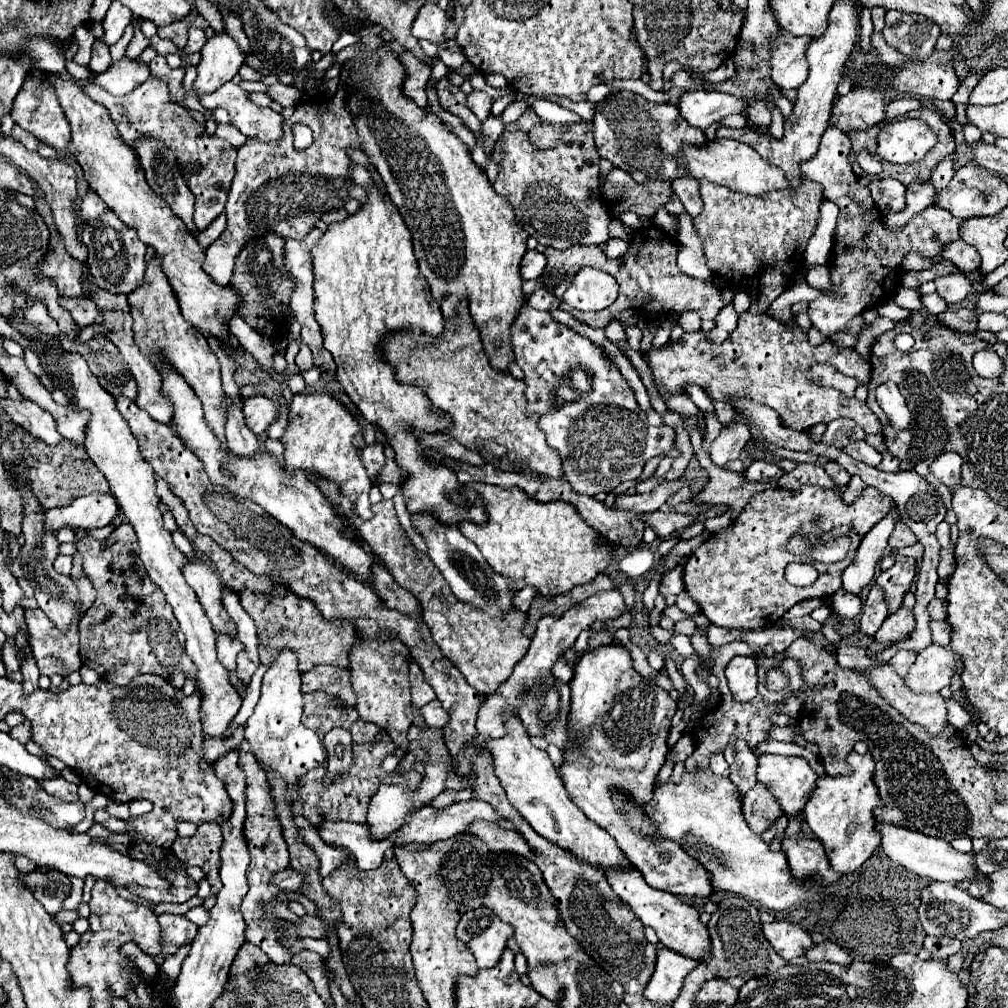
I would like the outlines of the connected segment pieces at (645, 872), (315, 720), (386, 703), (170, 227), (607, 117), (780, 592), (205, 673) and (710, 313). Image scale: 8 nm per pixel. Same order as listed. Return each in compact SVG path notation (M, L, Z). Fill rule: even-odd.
M609 643L601 645L597 649L591 649L579 657L579 663L575 667L575 675L569 683L571 687L571 711L569 711L569 739L579 739L581 745L575 747L573 743L563 751L563 765L559 769L559 775L563 779L563 785L571 797L571 801L583 809L583 813L597 823L601 829L605 829L619 845L619 849L629 859L629 865L639 869L643 879L653 889L663 889L673 895L685 895L685 897L709 897L713 893L711 881L707 871L701 867L701 863L693 857L689 857L679 843L671 839L659 839L657 827L649 821L649 817L643 811L643 805L651 801L655 777L659 769L665 763L665 749L667 749L667 733L669 733L669 721L677 711L677 703L669 697L667 691L663 691L653 679L647 679L639 675L633 667L631 653L621 643ZM613 791L625 791L629 803L619 809L613 805Z
M313 691L303 695L303 717L301 723L319 735L333 727L355 727L357 711L353 707L337 707L335 699L323 691ZM333 703L333 705L331 705Z
M357 639L351 649L351 683L357 693L357 711L363 721L371 721L385 729L397 743L397 729L409 729L411 713L411 685L409 685L409 649L401 641L369 643Z
M43 75L47 81L55 85L57 99L65 111L67 121L71 123L73 139L67 151L75 157L81 165L85 179L89 181L91 189L103 199L103 203L115 211L115 215L127 223L127 227L135 227L139 239L155 251L161 259L161 269L167 275L183 317L197 327L205 337L215 337L219 343L231 335L229 319L239 311L239 293L233 287L215 285L215 281L201 269L205 251L199 247L197 239L187 231L185 223L151 191L145 181L143 169L139 167L139 159L135 151L121 141L117 127L113 125L111 117L107 115L105 107L89 99L83 89L73 81L61 81L53 75Z
M615 91L597 103L593 117L593 135L599 155L611 161L615 167L627 171L637 183L645 183L649 179L671 183L675 179L689 177L681 163L685 145L707 145L705 133L697 127L691 127L679 115L679 109L675 105L651 103L631 91Z
M801 487L797 491L771 489L755 495L751 503L743 509L743 513L721 533L711 535L687 561L687 593L697 601L703 615L719 627L727 629L765 629L777 625L777 621L799 601L803 599L827 599L835 591L841 589L841 573L855 559L855 551L865 537L865 533L879 523L887 511L891 509L891 499L867 487L863 497L855 503L847 505L841 495L832 489L821 487ZM749 513L759 513L749 519ZM807 513L815 513L815 529L817 537L829 533L849 535L853 539L851 551L843 561L837 563L817 563L819 571L817 583L809 587L795 587L785 581L785 567L791 561L805 561L803 557L795 557L787 553L787 539L793 533L801 533L811 521ZM749 565L755 571L757 579L749 579Z
M17 293L15 297L15 311L19 315L13 315L9 325L17 329L29 343L31 349L39 355L41 363L47 367L47 375L53 383L53 397L69 397L69 401L81 409L91 411L91 421L87 425L87 439L85 439L85 449L93 463L99 467L99 471L107 477L109 487L127 517L127 521L133 525L137 537L139 537L139 547L141 547L141 561L151 577L153 583L157 583L165 597L167 603L173 607L173 613L181 625L181 631L185 633L185 651L189 659L197 665L197 685L203 691L203 701L201 701L201 717L203 717L203 731L207 737L223 737L227 725L231 719L237 715L241 707L241 697L229 683L229 673L227 669L219 663L217 651L215 651L215 631L211 627L211 621L205 615L205 609L197 601L195 591L187 585L183 579L181 567L187 561L185 555L173 545L171 533L163 529L161 521L161 511L157 507L159 497L155 495L155 473L153 469L143 461L137 449L137 439L127 427L127 421L121 417L115 397L111 397L95 379L91 369L87 367L85 359L77 353L67 353L59 345L59 327L57 323L49 317L45 305L41 301L27 303L25 293Z
M643 227L643 229L635 231L629 251L619 259L607 259L607 263L547 263L545 273L543 273L543 283L547 289L553 291L555 297L561 299L561 309L569 311L575 319L587 323L589 327L601 327L601 329L613 321L613 315L621 313L623 309L635 307L637 311L647 313L647 315L663 315L667 311L697 311L703 321L701 329L711 331L715 327L715 317L723 309L723 295L713 283L689 277L679 271L677 243L657 227ZM585 265L597 267L597 269L613 275L619 285L617 301L611 307L597 311L597 313L581 313L581 311L571 309L567 303L563 303L563 293L565 293L569 281ZM559 273L563 273L565 279L561 279Z

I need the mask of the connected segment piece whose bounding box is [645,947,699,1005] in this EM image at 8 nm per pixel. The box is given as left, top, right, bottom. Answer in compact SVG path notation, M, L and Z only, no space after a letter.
M667 947L659 949L657 953L657 965L655 973L651 977L651 983L645 989L645 997L659 1003L669 1005L677 999L685 975L697 967L697 959L691 959L687 955L679 955Z

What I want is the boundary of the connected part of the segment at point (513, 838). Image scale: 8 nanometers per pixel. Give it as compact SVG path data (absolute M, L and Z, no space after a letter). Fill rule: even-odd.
M479 821L479 823L475 823L471 827L471 833L479 835L489 845L491 851L497 851L497 853L503 853L503 851L505 853L515 853L515 855L521 855L521 857L533 861L533 851L529 847L529 843L517 831L501 829L499 825Z

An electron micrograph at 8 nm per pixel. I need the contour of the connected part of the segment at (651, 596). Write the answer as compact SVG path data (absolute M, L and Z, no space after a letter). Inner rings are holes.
M657 571L657 579L651 579L648 587L643 593L643 604L649 613L654 610L654 601L659 594L659 583L661 583L661 579L659 579L659 573L661 573L661 571Z

